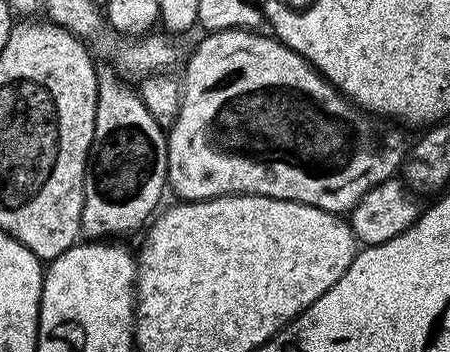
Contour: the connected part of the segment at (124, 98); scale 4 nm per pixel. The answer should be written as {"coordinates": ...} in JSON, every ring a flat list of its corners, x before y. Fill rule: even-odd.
{"coordinates":[[100,68,98,75,95,134,83,180,81,233,87,239,119,239,122,233,142,230,160,208,163,192,168,192,167,133,114,68]]}

